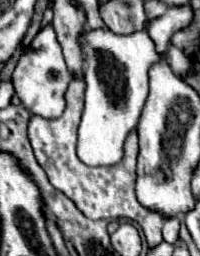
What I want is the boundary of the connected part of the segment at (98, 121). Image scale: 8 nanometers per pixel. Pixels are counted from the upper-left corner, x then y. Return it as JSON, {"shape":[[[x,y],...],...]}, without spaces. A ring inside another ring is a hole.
{"shape":[[[147,22],[141,30],[133,34],[115,34],[109,28],[91,28],[81,34],[81,52],[85,58],[85,110],[79,126],[79,144],[77,154],[79,158],[89,166],[107,166],[117,164],[123,158],[123,144],[129,132],[135,130],[143,104],[149,94],[149,68],[161,60],[165,60],[167,54],[159,54],[155,50],[155,44],[151,36],[147,34]]]}

